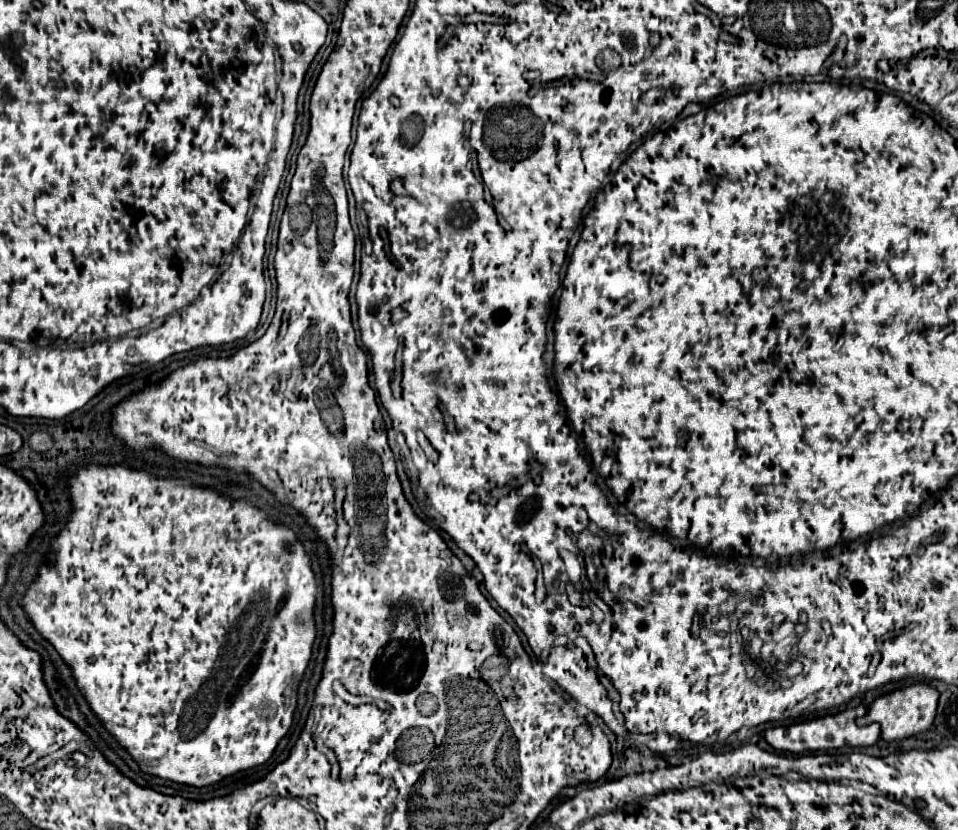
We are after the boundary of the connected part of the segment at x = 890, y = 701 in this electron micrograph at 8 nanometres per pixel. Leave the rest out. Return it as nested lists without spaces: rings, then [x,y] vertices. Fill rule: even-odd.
[[[916,683],[910,687],[896,689],[888,695],[878,697],[866,715],[866,723],[880,723],[882,727],[882,739],[884,741],[902,741],[920,733],[926,733],[936,719],[936,703],[938,703],[938,691],[926,683]]]

